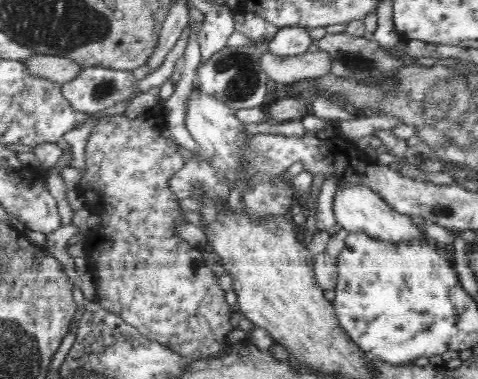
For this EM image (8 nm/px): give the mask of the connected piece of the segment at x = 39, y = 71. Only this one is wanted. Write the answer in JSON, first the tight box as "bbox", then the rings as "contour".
{"bbox":[22,54,83,84],"contour":[[[36,54],[22,61],[29,76],[63,84],[72,81],[83,69],[76,61],[63,56]]]}

